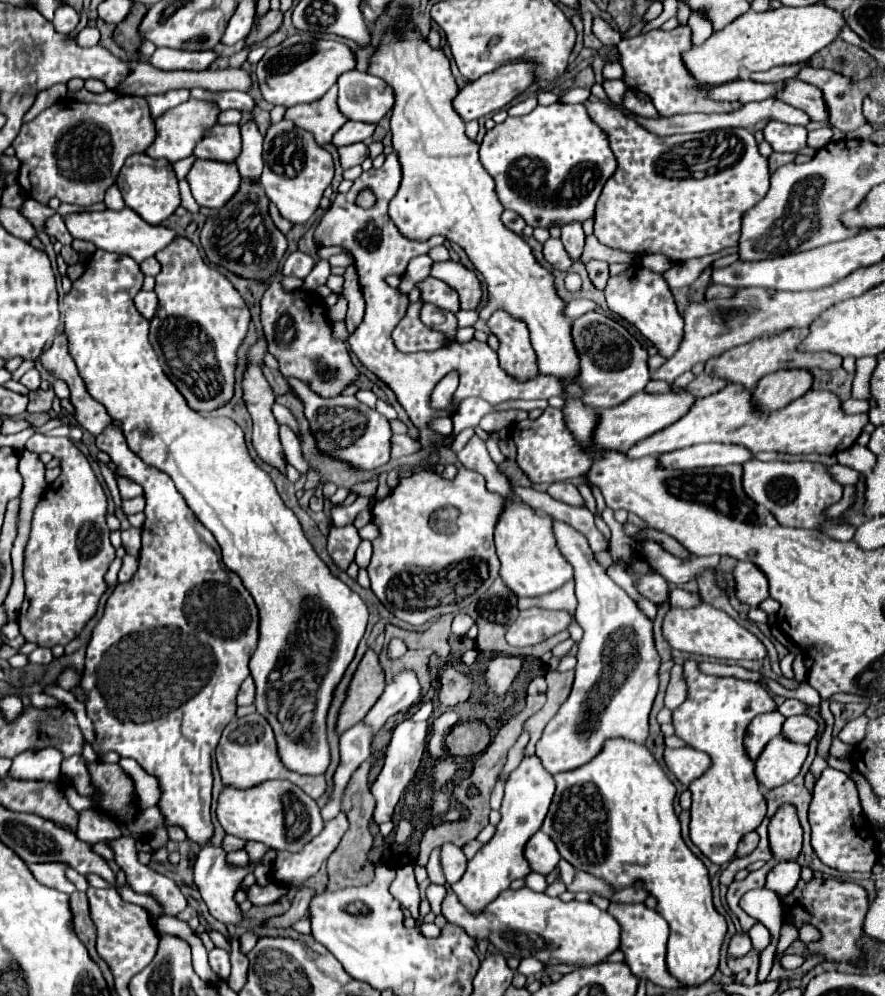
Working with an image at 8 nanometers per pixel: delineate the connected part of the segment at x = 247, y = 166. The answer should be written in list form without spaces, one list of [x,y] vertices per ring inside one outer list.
[[[254,119],[242,125],[240,129],[242,129],[242,153],[236,159],[236,167],[244,179],[260,181],[258,177],[262,173],[262,145],[264,145],[262,139],[264,137]]]

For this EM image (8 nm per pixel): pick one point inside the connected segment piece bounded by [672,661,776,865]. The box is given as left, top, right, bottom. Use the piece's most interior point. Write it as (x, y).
(726, 801)

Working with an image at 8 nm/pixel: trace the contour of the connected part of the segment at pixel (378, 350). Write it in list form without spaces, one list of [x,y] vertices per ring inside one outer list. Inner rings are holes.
[[[396,153],[386,155],[386,161],[380,169],[370,169],[364,171],[352,185],[352,189],[346,195],[336,195],[336,199],[332,201],[330,209],[324,213],[320,225],[316,227],[314,233],[314,241],[316,245],[340,245],[352,251],[354,255],[354,265],[358,271],[358,283],[366,301],[366,311],[364,311],[364,319],[358,325],[358,329],[350,335],[348,343],[350,343],[350,351],[358,357],[358,361],[370,369],[380,381],[384,381],[396,395],[398,403],[404,407],[404,411],[408,413],[412,425],[418,429],[418,441],[422,445],[422,449],[430,449],[432,453],[428,455],[426,463],[422,463],[422,467],[430,467],[434,469],[438,465],[438,451],[446,439],[446,435],[436,433],[430,423],[438,417],[450,417],[454,409],[458,409],[458,405],[468,399],[468,397],[480,397],[484,401],[488,401],[490,405],[498,405],[504,403],[508,399],[550,399],[550,397],[566,397],[566,381],[554,375],[544,375],[538,373],[536,377],[528,379],[528,381],[518,381],[516,377],[508,375],[500,363],[498,363],[498,353],[488,345],[482,343],[478,339],[460,343],[456,341],[456,315],[454,313],[444,313],[438,311],[436,305],[424,305],[422,309],[422,321],[426,327],[444,333],[446,341],[440,349],[436,351],[418,351],[418,353],[402,353],[396,349],[394,339],[392,339],[392,331],[396,329],[396,325],[400,323],[400,319],[406,315],[406,309],[410,305],[408,295],[402,293],[400,289],[392,289],[386,283],[388,275],[402,275],[406,271],[406,265],[410,259],[414,259],[416,255],[428,253],[434,245],[442,245],[446,239],[440,235],[430,237],[424,243],[416,243],[416,241],[408,241],[406,237],[400,235],[400,231],[396,229],[396,225],[390,221],[388,217],[388,201],[396,195],[398,187],[400,187],[400,161],[396,157]],[[362,187],[370,187],[376,193],[376,205],[368,211],[362,211],[360,207],[354,205],[354,199],[358,195],[358,191]],[[456,369],[460,373],[460,385],[452,397],[452,409],[434,409],[432,403],[432,391],[436,387],[436,383],[448,373]]]

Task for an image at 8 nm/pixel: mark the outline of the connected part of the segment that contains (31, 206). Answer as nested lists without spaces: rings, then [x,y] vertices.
[[[27,197],[22,203],[22,207],[18,209],[20,215],[24,215],[26,219],[34,226],[37,231],[44,231],[44,223],[46,219],[56,213],[56,210],[48,205],[42,205],[34,199]]]

